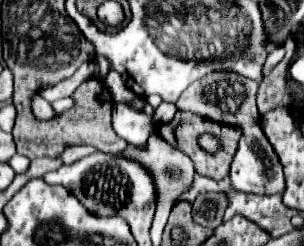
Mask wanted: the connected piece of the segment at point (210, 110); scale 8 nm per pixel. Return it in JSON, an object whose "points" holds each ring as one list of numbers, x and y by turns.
{"points":[[212,72,192,82,178,98,176,106,178,110,186,110,186,112,202,112,204,118,220,124,240,126,242,138,238,142,238,152,232,160,232,170,230,170,234,190,252,192,252,194,280,194,284,190,282,164,262,132,261,116,258,114,256,103,257,92,258,82,252,82,250,78,244,78,236,72]]}

